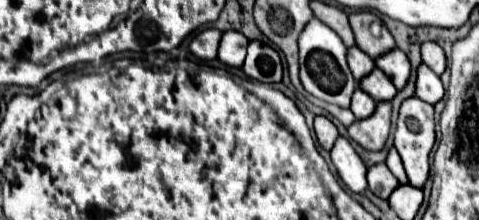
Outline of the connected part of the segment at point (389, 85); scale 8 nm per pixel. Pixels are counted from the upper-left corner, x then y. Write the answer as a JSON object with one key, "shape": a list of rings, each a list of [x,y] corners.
{"shape":[[[379,68],[371,70],[371,74],[367,74],[367,78],[363,78],[363,82],[359,82],[359,88],[365,90],[375,102],[393,100],[393,96],[397,94],[397,88],[393,86],[393,82]]]}

